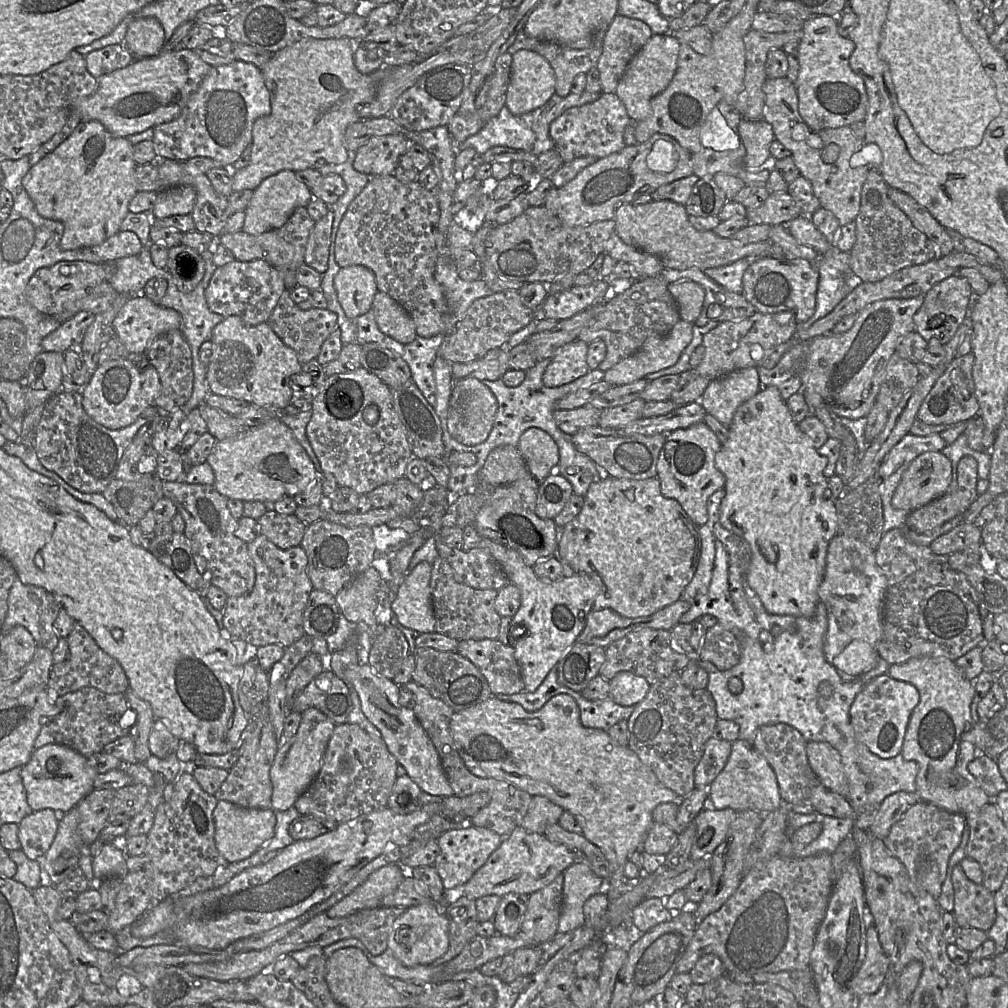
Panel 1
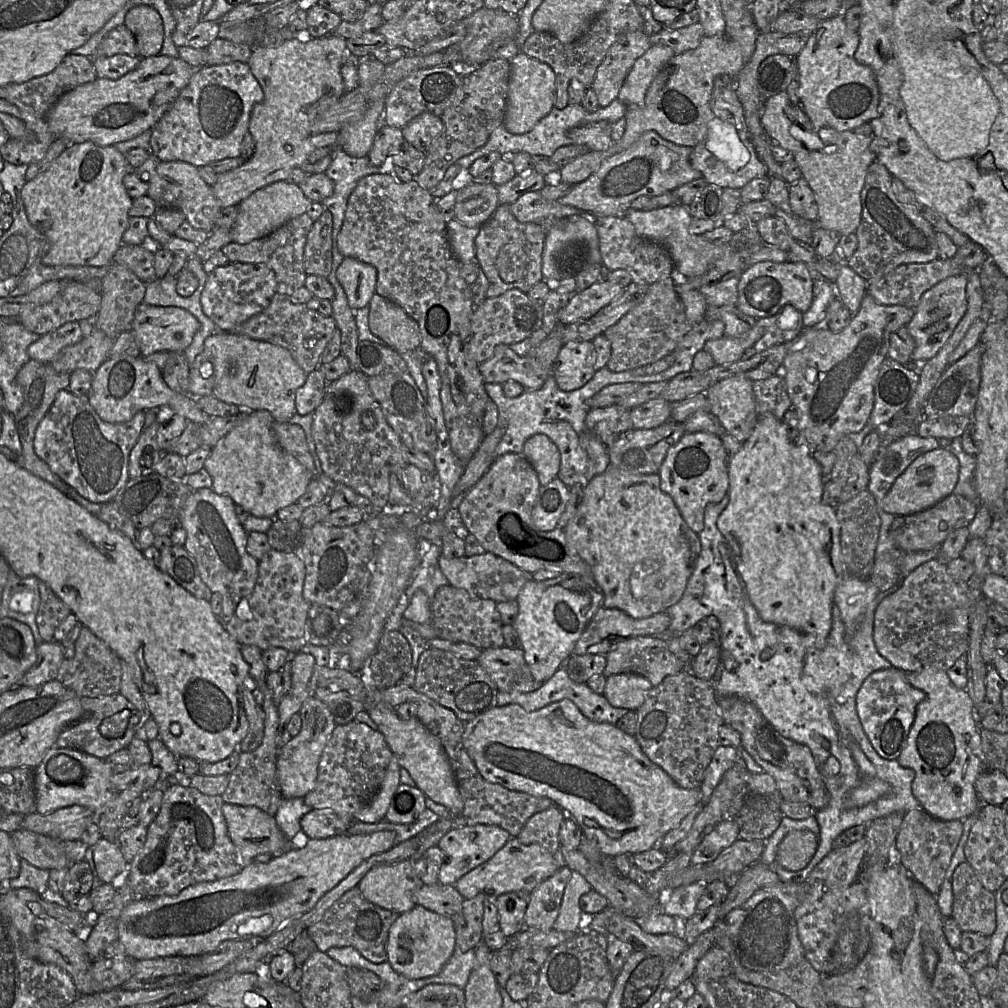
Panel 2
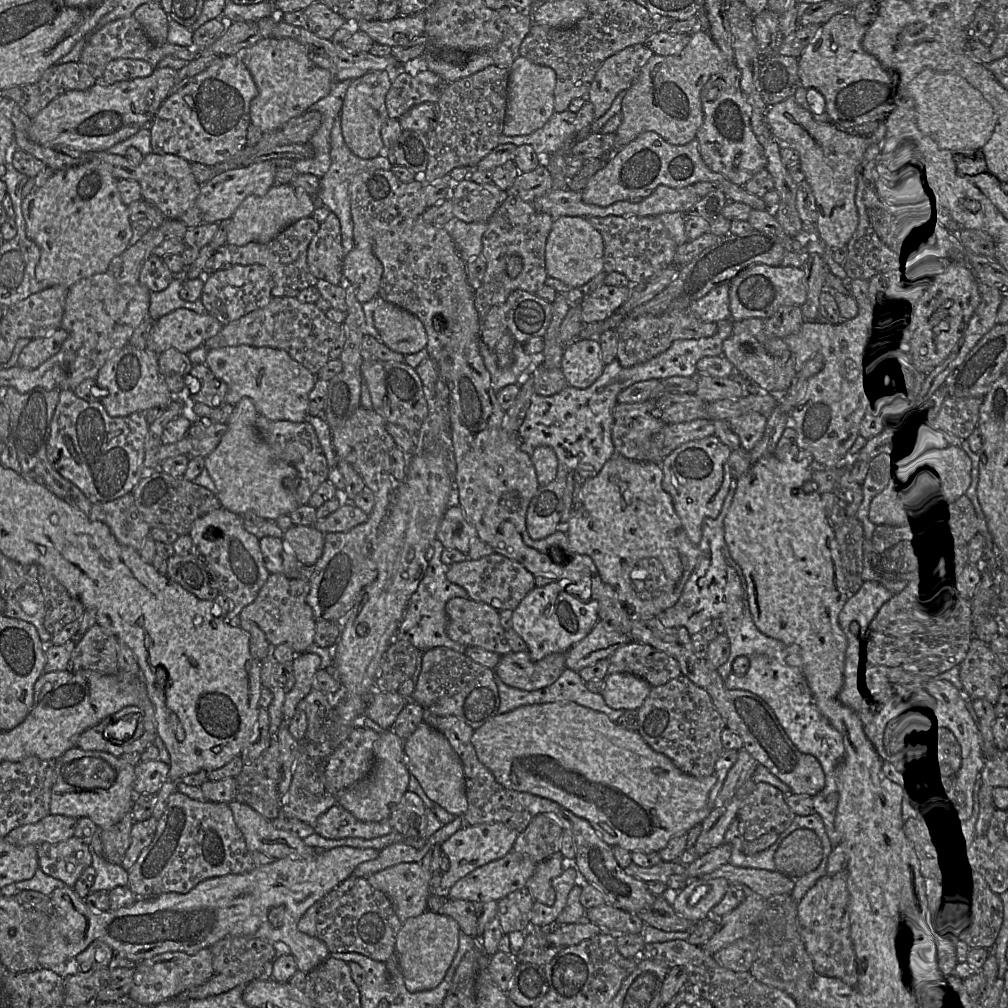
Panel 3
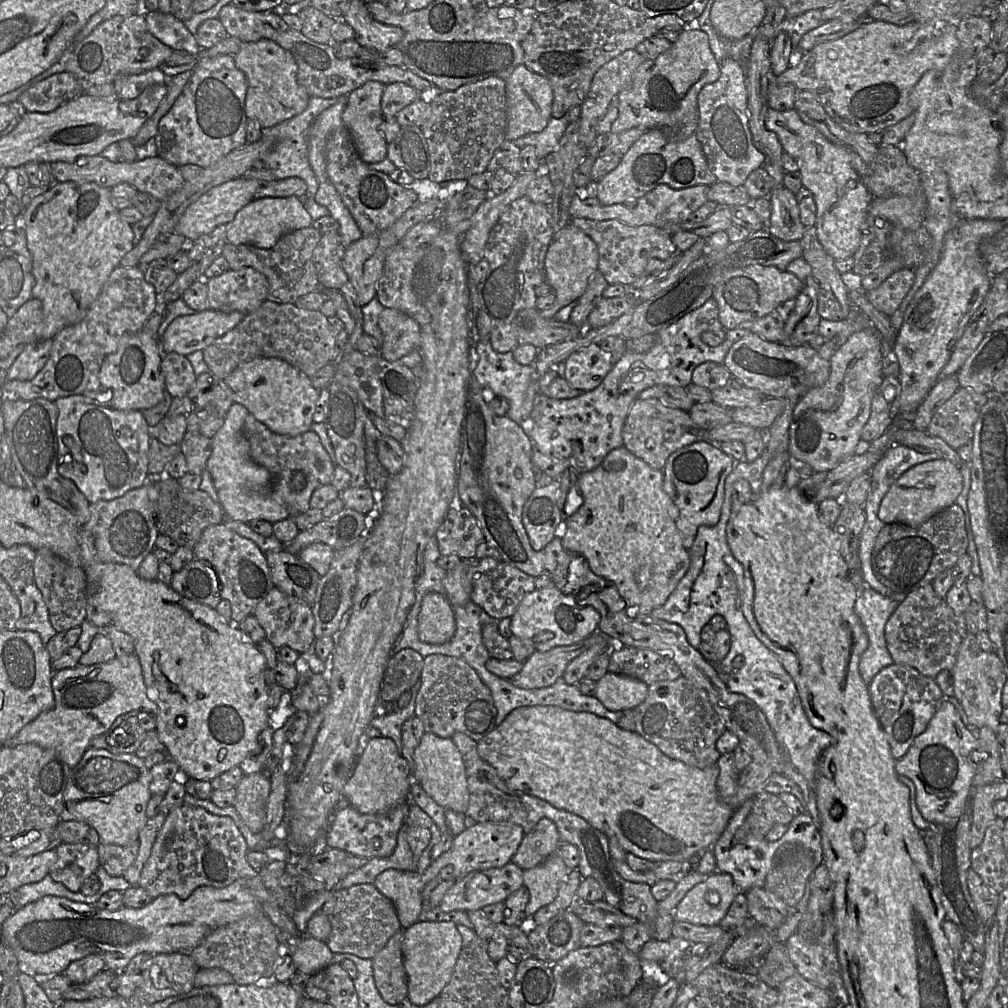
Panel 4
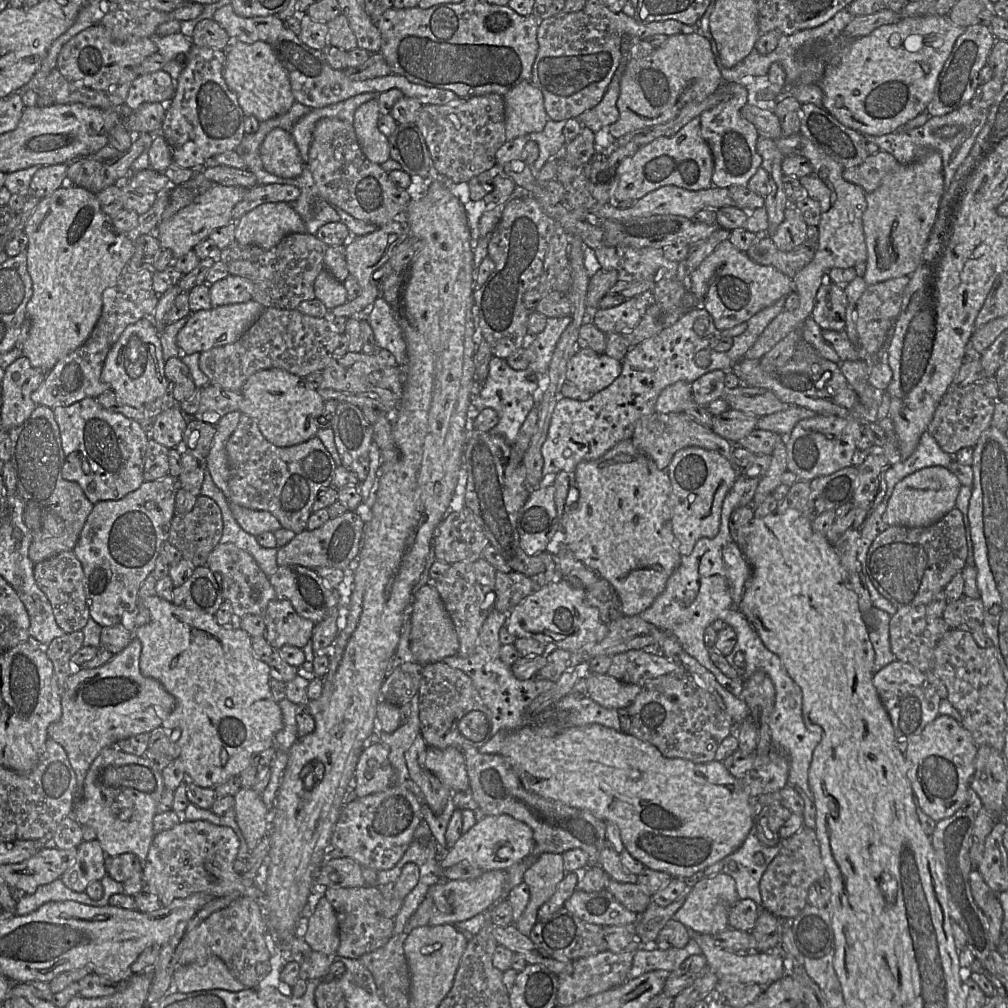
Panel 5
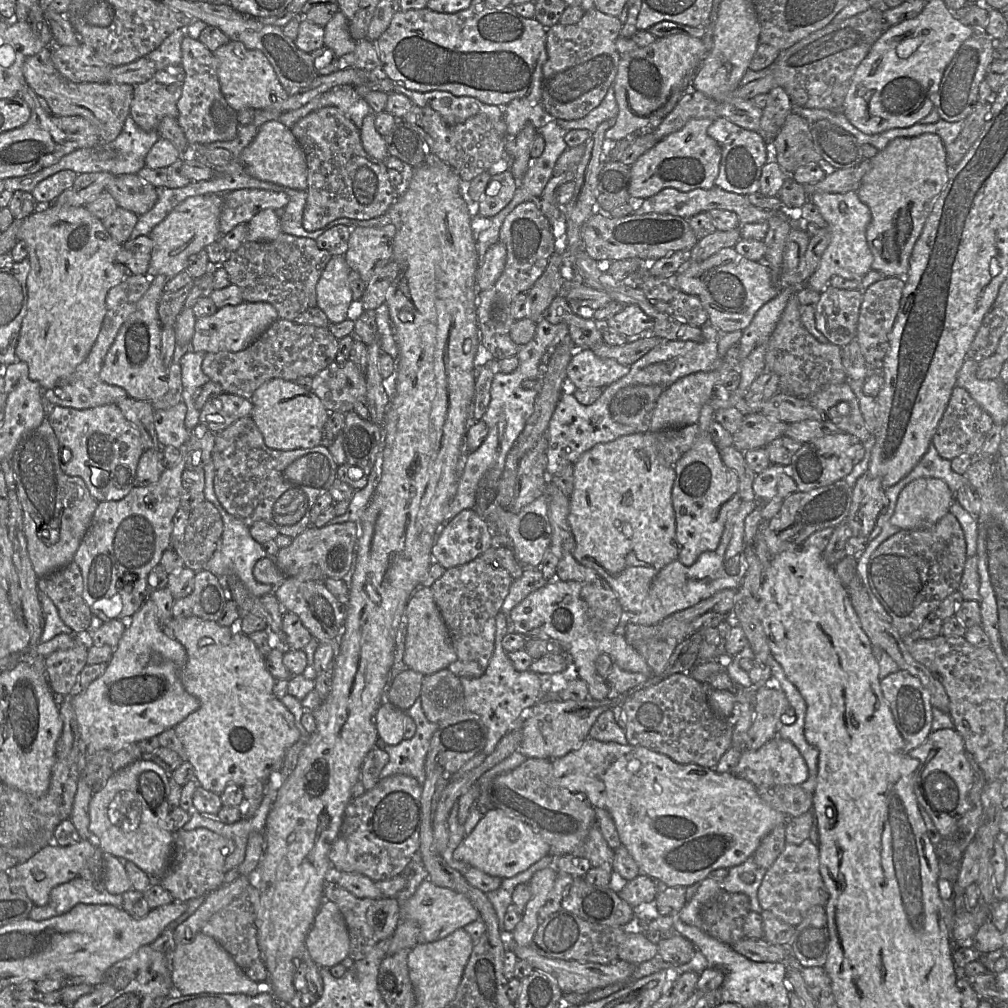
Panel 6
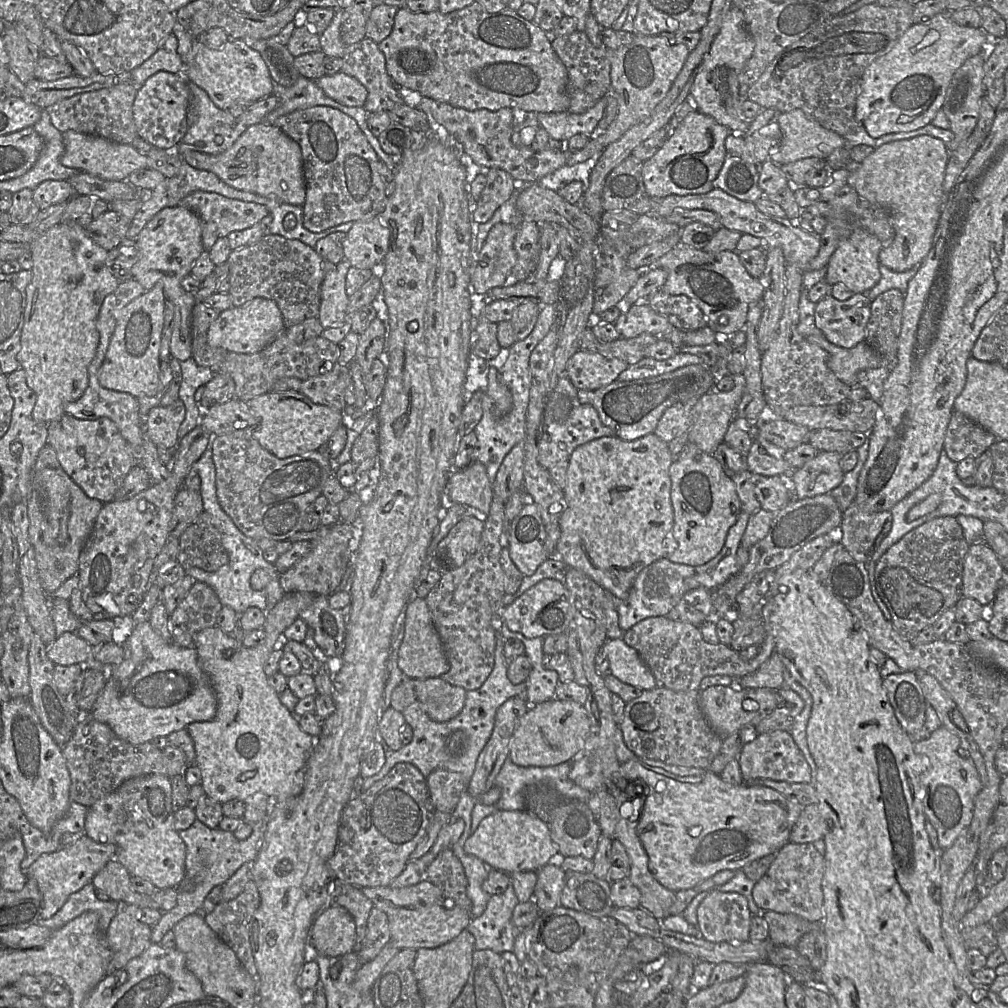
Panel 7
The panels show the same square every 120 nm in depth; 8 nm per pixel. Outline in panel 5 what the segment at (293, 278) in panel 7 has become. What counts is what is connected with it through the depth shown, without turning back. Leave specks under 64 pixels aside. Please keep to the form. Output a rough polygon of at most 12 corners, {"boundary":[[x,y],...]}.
{"boundary":[[291,233],[269,250],[234,241],[217,258],[252,300],[292,310],[316,298],[328,247]]}

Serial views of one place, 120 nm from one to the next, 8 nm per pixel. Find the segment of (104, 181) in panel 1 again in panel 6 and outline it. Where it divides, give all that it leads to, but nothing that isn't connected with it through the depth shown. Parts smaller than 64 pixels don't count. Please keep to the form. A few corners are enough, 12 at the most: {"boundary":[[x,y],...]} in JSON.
{"boundary":[[40,205],[16,356],[44,392],[91,351],[122,245],[85,206]]}

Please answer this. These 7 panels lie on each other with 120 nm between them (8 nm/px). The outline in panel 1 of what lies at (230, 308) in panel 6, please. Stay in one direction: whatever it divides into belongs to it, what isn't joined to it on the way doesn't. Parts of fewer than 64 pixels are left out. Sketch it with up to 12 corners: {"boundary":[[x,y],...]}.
{"boundary":[[140,294],[113,321],[130,354],[180,329],[181,316]]}

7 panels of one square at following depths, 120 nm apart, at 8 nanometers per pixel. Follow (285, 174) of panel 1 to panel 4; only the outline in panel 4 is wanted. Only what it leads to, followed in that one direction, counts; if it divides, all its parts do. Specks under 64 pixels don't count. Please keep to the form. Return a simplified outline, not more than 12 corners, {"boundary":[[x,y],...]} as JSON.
{"boundary":[[296,196],[253,199],[227,224],[233,245],[270,249],[312,226]]}

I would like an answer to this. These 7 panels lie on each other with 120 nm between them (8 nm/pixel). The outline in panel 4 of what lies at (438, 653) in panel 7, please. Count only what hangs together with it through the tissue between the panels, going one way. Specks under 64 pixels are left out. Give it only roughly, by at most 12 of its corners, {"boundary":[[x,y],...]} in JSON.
{"boundary":[[427,593],[418,615],[422,642],[441,645],[456,631],[445,595]]}

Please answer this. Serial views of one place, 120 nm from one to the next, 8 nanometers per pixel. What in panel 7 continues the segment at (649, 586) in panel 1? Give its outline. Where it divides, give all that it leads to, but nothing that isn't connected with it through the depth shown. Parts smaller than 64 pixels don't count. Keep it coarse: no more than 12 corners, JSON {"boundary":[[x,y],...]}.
{"boundary":[[668,443],[569,458],[556,555],[625,600],[672,548]]}

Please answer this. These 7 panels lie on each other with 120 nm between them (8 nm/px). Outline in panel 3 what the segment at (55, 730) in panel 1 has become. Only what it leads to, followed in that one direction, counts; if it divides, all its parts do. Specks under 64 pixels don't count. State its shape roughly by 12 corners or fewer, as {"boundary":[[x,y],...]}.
{"boundary":[[127,706],[82,732],[75,746],[120,757],[136,741],[113,743],[104,737],[104,730],[129,714],[140,714],[136,706]]}

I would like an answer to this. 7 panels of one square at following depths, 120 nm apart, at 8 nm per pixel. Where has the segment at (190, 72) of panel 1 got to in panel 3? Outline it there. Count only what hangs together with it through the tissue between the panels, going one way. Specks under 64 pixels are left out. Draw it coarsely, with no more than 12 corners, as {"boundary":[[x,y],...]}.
{"boundary":[[177,71],[66,91],[31,119],[41,145],[107,151],[149,127]]}

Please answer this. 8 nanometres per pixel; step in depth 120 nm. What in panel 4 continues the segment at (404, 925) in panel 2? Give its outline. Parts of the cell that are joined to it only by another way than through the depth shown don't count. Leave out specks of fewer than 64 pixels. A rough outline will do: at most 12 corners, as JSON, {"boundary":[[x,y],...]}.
{"boundary":[[451,921],[416,922],[401,950],[407,998],[424,1006],[450,981],[462,950]]}

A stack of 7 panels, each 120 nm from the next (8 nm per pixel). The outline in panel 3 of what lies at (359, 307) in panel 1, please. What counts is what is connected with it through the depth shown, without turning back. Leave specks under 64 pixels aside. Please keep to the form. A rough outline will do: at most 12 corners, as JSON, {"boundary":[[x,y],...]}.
{"boundary":[[371,246],[344,257],[343,281],[358,302],[378,296],[383,266]]}

